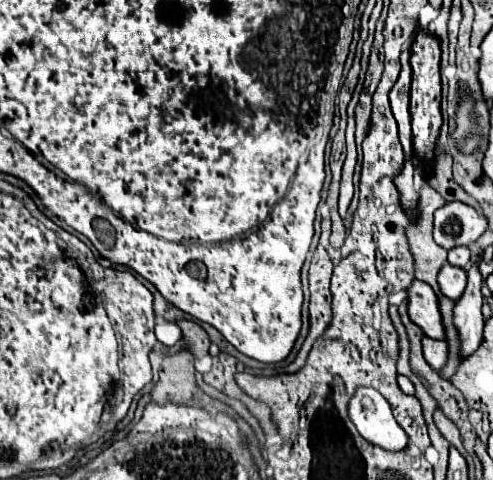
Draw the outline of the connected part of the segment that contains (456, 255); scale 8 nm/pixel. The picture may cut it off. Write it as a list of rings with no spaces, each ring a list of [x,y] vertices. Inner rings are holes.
[[[454,246],[452,250],[448,250],[448,262],[454,266],[466,268],[470,262],[470,256],[472,256],[472,252],[468,250],[468,246]]]

